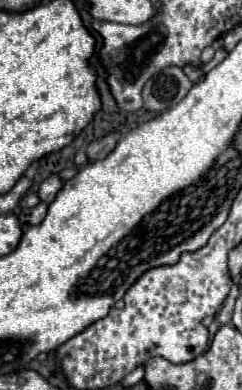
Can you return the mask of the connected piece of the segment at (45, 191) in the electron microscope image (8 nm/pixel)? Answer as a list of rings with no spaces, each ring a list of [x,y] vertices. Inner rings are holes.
[[[53,174],[53,176],[49,176],[47,180],[43,180],[43,184],[39,186],[39,198],[49,204],[49,202],[55,200],[55,196],[57,196],[57,192],[59,192],[61,188],[63,188],[61,176],[59,176],[59,174]]]

